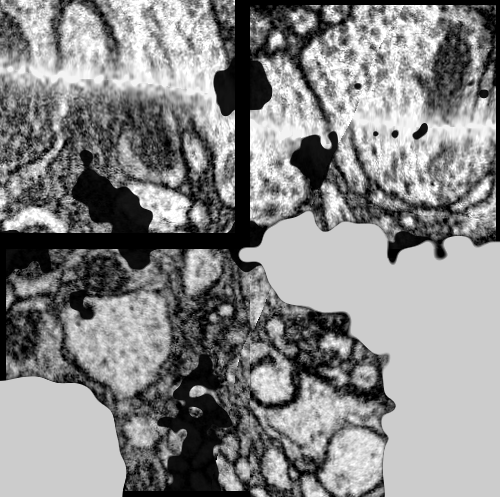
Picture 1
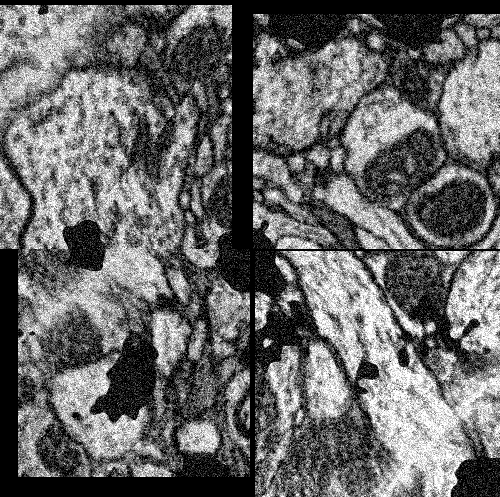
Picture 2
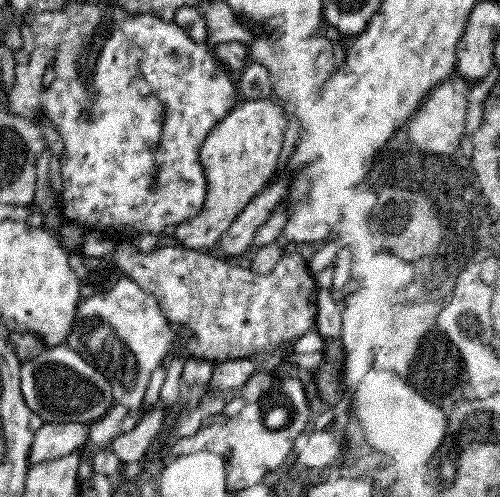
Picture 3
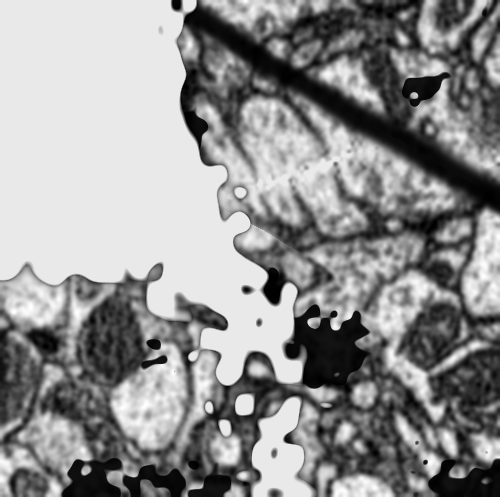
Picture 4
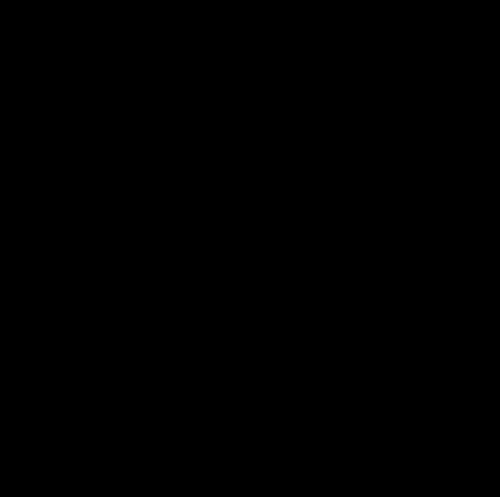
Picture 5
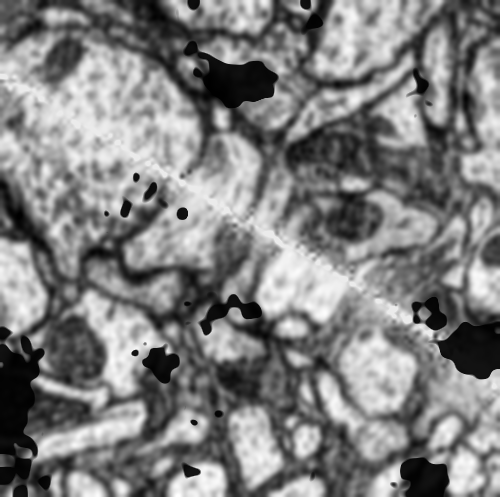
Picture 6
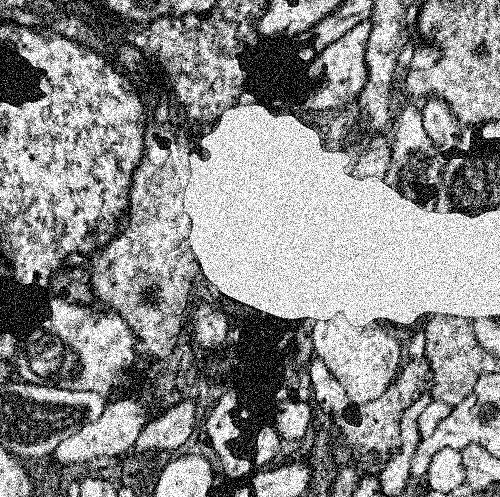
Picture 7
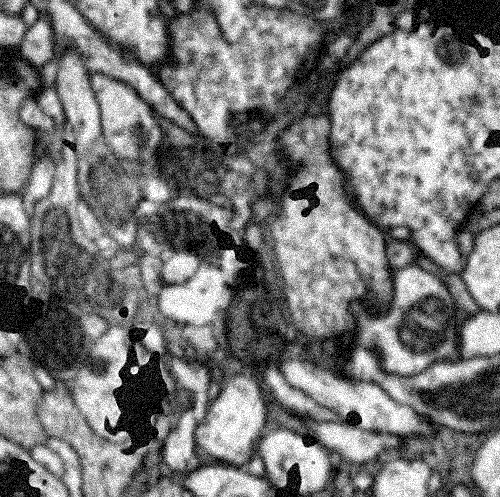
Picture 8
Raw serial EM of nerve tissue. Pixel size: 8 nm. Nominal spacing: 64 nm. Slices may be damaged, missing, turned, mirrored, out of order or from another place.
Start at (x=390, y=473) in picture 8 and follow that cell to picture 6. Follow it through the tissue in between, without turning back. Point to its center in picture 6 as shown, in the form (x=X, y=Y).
(x=86, y=496)

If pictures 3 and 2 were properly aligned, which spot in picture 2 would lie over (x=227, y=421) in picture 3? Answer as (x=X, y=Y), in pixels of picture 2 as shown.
(x=263, y=211)

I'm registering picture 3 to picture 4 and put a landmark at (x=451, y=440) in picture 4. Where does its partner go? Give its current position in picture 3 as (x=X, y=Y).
(x=114, y=429)

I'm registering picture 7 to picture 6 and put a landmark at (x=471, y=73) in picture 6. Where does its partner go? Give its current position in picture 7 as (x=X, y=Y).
(x=420, y=9)

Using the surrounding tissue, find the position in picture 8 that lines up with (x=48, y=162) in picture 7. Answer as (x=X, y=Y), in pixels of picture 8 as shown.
(x=417, y=147)

